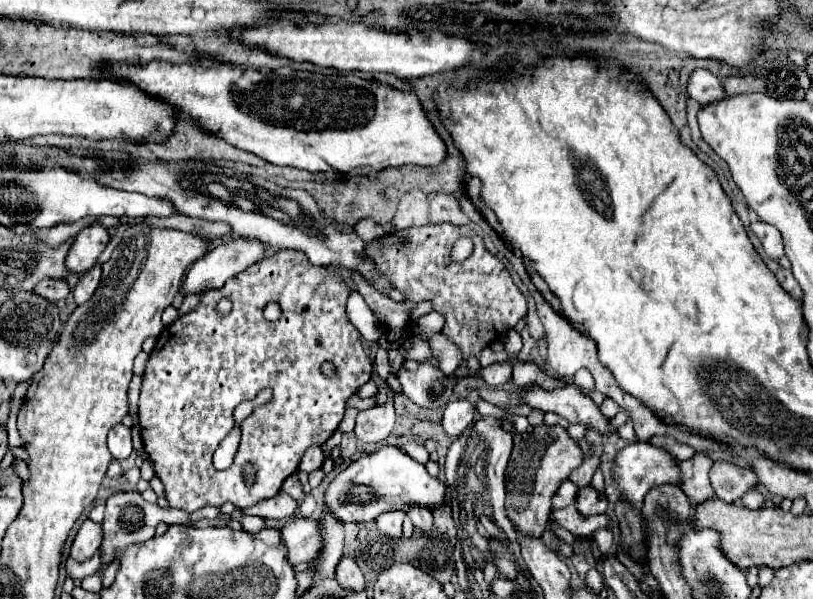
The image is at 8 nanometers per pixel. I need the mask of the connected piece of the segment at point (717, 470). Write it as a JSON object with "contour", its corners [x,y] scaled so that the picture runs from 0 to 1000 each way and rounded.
{"contour":[[[879,770],[872,800],[879,826],[894,840],[909,840],[909,833],[931,810],[929,786],[914,783],[902,770]]]}

